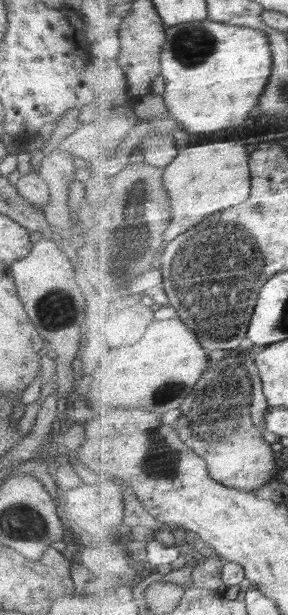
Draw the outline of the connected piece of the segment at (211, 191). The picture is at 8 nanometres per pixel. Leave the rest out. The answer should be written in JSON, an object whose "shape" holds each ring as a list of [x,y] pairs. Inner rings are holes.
{"shape":[[[211,140],[211,144],[190,144],[180,151],[179,156],[166,167],[164,185],[175,202],[175,218],[167,230],[167,242],[171,243],[189,228],[201,224],[231,206],[243,204],[251,198],[254,188],[252,168],[249,166],[249,148],[235,140]],[[187,152],[187,156],[183,154]]]}

